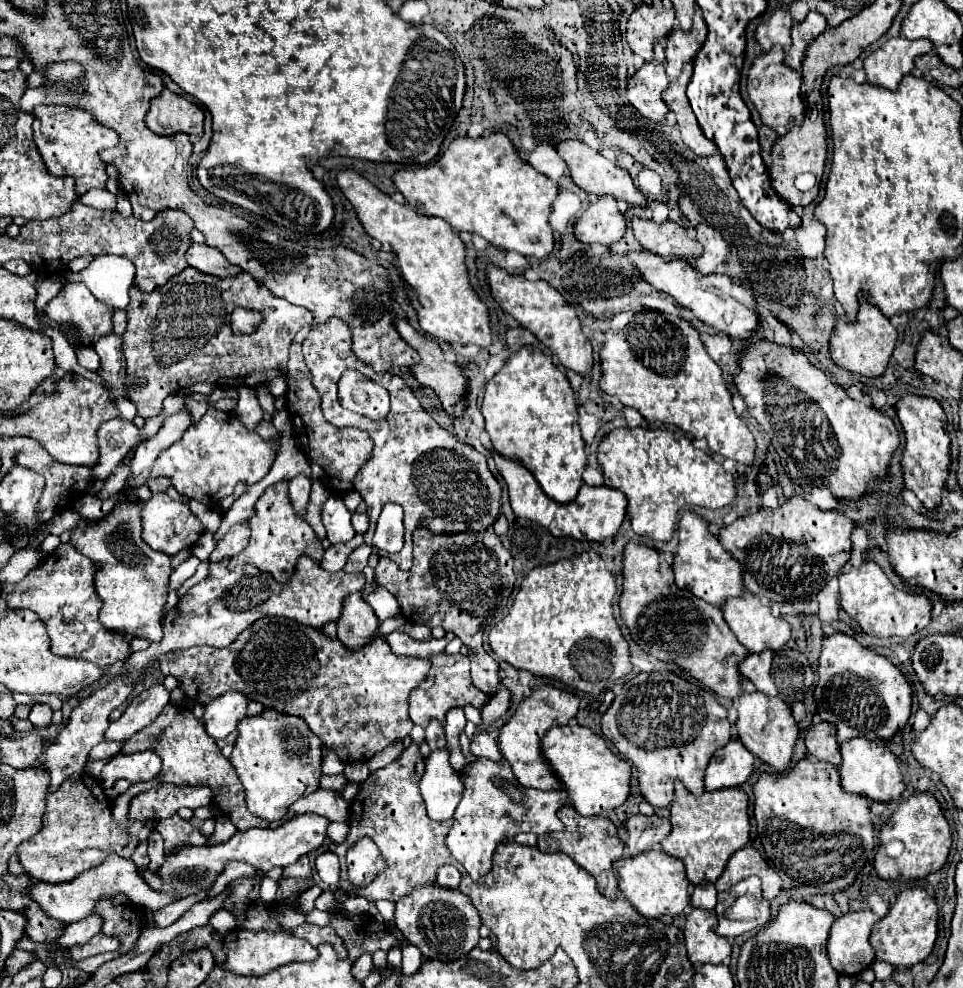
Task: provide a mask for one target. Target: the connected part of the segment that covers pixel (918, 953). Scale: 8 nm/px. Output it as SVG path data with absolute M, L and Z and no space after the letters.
M920 886L906 888L898 892L896 902L890 906L888 914L872 928L870 944L876 952L876 960L890 962L896 968L910 968L928 958L934 948L938 934L938 906L934 898Z

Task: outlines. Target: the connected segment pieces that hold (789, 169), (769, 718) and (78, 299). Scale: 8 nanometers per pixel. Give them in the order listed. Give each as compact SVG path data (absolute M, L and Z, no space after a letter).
M806 110L804 124L802 126L788 128L788 132L784 136L778 136L778 140L774 142L772 152L770 152L770 158L772 158L772 164L768 168L768 172L770 172L770 186L792 208L796 208L796 206L808 206L818 196L818 188L812 188L810 192L798 192L794 188L794 178L800 172L812 172L818 178L818 182L820 182L822 172L824 172L824 164L826 164L826 150L828 150L828 144L826 144L826 128L824 128L824 124L810 122L808 112L810 110Z
M744 692L738 696L738 738L760 760L770 764L776 772L784 772L790 764L794 742L798 738L798 724L792 718L790 706L780 698L764 696L762 692Z
M80 282L66 284L62 288L62 292L48 302L48 306L46 306L44 312L46 312L46 316L52 322L76 326L78 328L76 336L80 336L80 344L82 346L94 346L96 340L100 340L100 336L112 334L112 316L114 316L114 310L110 306L102 304L100 300L96 300L94 294L86 288L86 284L80 284Z

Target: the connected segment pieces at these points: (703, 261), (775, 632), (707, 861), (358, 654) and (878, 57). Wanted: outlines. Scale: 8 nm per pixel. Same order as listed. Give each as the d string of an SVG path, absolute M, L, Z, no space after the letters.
M706 224L696 226L696 240L704 246L704 252L700 254L700 258L694 260L694 268L702 274L716 272L716 268L726 262L726 256L730 252L726 240L720 236L718 230Z
M728 598L722 606L724 620L748 652L782 650L790 640L786 620L772 616L770 608L758 598Z
M678 784L670 806L670 822L672 832L662 840L662 850L684 862L686 878L692 884L700 884L702 880L714 882L726 868L728 858L748 844L748 796L738 788L722 788L694 796Z
M262 618L246 628L226 648L218 650L208 646L194 646L182 652L170 652L160 656L159 668L165 676L180 677L178 688L186 698L198 704L208 704L228 690L244 692L250 700L264 704L264 708L300 716L304 722L308 722L310 730L320 736L326 752L338 754L342 762L366 762L388 744L410 734L414 724L408 718L408 696L428 674L430 660L398 656L390 650L382 636L372 636L364 648L348 652L348 648L344 648L338 638L330 638L312 626L304 626L288 618Z
M902 36L890 38L864 60L866 80L870 84L894 90L902 76L914 68L914 58L928 54L934 46L928 40L906 40Z

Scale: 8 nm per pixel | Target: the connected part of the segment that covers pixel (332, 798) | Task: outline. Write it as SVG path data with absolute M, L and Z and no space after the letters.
M316 790L316 792L296 800L296 804L292 804L292 808L288 812L292 812L294 816L306 814L306 812L316 812L316 814L326 816L328 820L346 822L348 820L348 802L340 796L336 796L332 790Z

